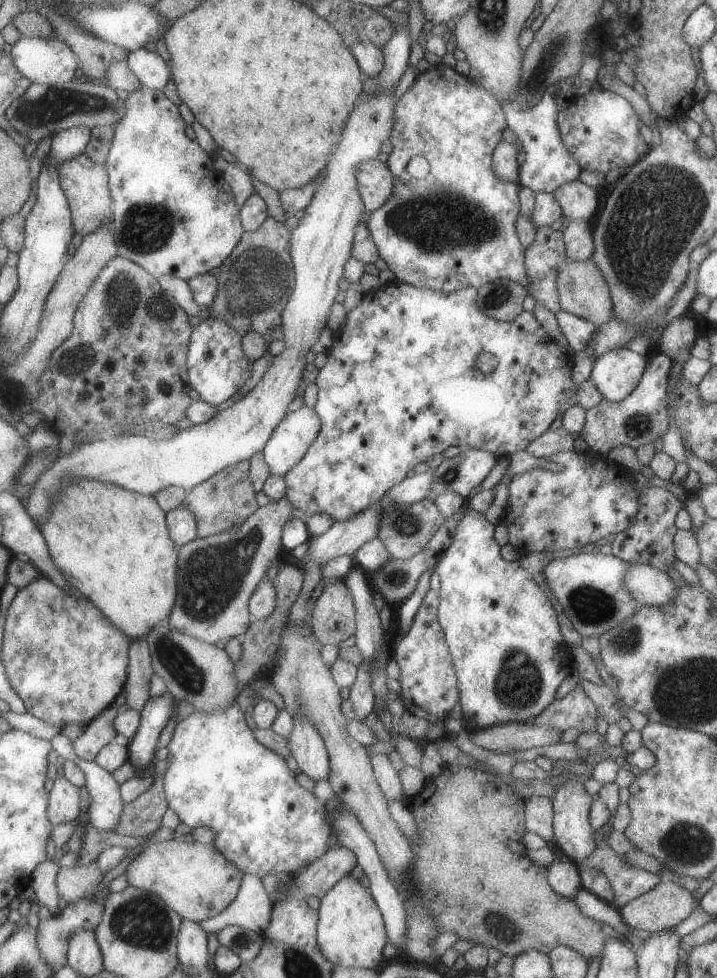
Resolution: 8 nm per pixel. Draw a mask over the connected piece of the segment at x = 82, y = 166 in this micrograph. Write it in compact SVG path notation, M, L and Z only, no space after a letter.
M83 153L79 154L77 158L71 158L69 162L57 164L57 174L59 174L61 190L67 198L74 232L84 237L91 234L93 230L97 230L99 226L103 226L103 224L107 226L111 222L112 204L104 165L93 164Z

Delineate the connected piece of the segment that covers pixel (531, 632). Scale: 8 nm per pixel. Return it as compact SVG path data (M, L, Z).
M469 508L465 510L465 514L461 516L461 520L457 522L457 528L453 532L453 540L444 551L442 551L441 558L438 559L437 564L434 565L434 570L439 576L440 587L438 590L438 609L436 617L443 632L444 640L446 642L450 658L452 659L452 666L456 674L458 682L458 701L462 716L467 718L469 724L483 728L485 726L501 725L503 723L512 722L529 722L535 718L551 701L555 698L555 692L559 684L571 675L574 667L572 660L572 650L569 645L563 640L557 622L557 612L553 610L551 602L547 600L547 596L543 594L543 590L535 584L535 580L531 578L531 574L527 570L523 570L519 566L518 560L506 561L499 555L500 546L493 539L494 526L485 518L483 512L477 512Z

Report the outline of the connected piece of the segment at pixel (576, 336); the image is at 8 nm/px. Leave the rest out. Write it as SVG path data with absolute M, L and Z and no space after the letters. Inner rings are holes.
M565 311L554 314L561 334L568 342L570 353L584 350L591 340L591 336L597 332L597 325L583 320L578 316L573 316Z

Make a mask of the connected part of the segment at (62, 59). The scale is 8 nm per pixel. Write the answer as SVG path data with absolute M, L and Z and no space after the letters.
M19 37L10 52L15 68L31 83L45 86L72 80L78 58L59 38Z

